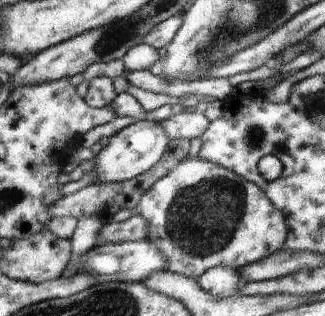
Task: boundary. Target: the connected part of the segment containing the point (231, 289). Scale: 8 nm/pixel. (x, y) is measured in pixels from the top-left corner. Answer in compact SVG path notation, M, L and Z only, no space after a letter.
M228 266L210 268L200 278L197 278L197 281L204 292L210 292L216 298L228 298L232 295L238 295L243 286L238 271L234 268L228 268Z

